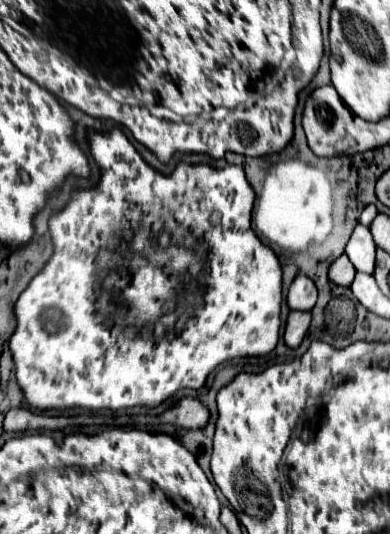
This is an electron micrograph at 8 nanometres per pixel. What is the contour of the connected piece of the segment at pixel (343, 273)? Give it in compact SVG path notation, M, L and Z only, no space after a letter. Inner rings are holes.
M343 254L329 266L329 280L337 286L349 286L355 278L355 268L349 262L349 258Z

